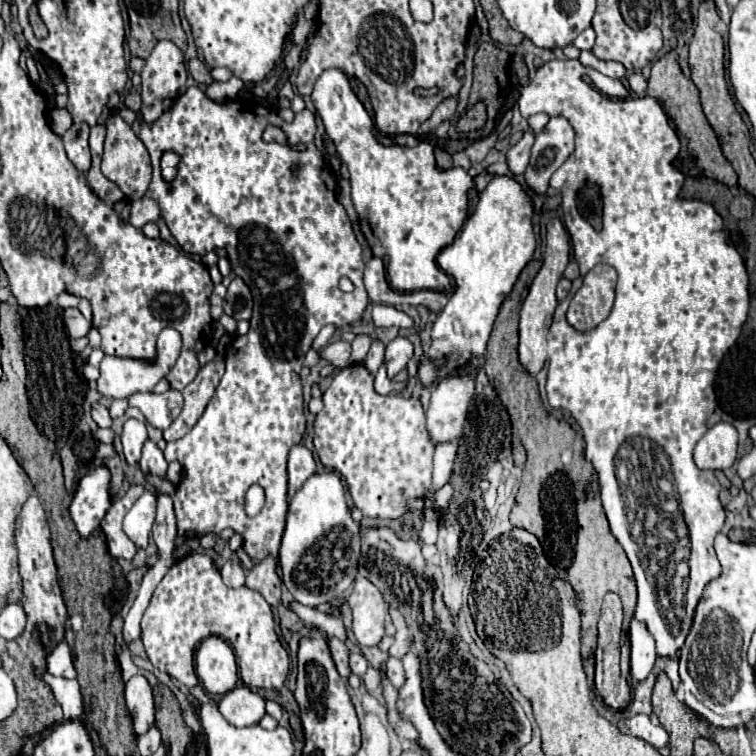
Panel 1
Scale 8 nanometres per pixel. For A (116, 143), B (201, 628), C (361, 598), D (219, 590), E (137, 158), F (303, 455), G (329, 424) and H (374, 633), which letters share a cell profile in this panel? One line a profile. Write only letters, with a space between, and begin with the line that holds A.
A E
B D
C H
F
G

